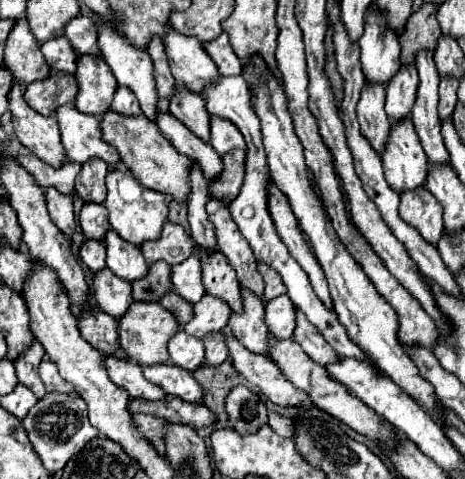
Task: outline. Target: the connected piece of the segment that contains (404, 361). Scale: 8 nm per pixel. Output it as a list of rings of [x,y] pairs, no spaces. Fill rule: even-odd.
[[[259,55],[251,57],[251,61],[243,67],[241,75],[249,85],[249,91],[253,97],[253,109],[261,121],[263,147],[265,147],[271,179],[287,195],[291,209],[299,221],[299,227],[307,235],[307,239],[313,247],[313,253],[325,271],[333,307],[339,315],[339,321],[345,325],[349,339],[355,345],[359,345],[359,349],[363,349],[363,353],[369,355],[371,363],[377,365],[383,373],[387,373],[387,377],[391,377],[401,387],[401,391],[405,391],[433,421],[441,423],[443,409],[441,409],[439,399],[435,397],[435,389],[431,389],[431,383],[427,383],[419,375],[417,365],[411,361],[411,357],[405,353],[405,349],[401,347],[401,343],[397,339],[397,335],[399,335],[397,313],[391,309],[391,305],[387,301],[383,301],[383,297],[379,297],[379,293],[375,293],[375,285],[371,285],[371,281],[367,281],[367,275],[363,273],[363,269],[359,269],[355,259],[347,253],[347,249],[343,249],[343,243],[339,241],[339,237],[335,237],[333,225],[331,225],[325,209],[321,207],[319,197],[315,197],[315,193],[311,193],[311,185],[307,181],[309,171],[305,165],[303,147],[299,143],[299,139],[295,137],[291,117],[289,117],[287,105],[285,105],[281,81],[267,69],[267,63]]]

